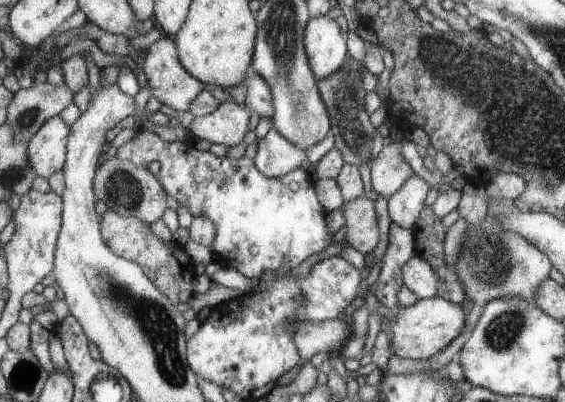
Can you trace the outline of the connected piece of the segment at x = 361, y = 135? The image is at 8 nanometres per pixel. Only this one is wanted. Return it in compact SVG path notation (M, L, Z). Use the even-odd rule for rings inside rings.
M350 59L333 76L318 81L322 92L323 101L330 111L330 135L334 137L335 148L342 154L346 164L355 166L364 165L372 161L372 144L377 129L370 122L369 113L364 109L365 95L367 92L362 88L362 71L367 71L363 63Z

